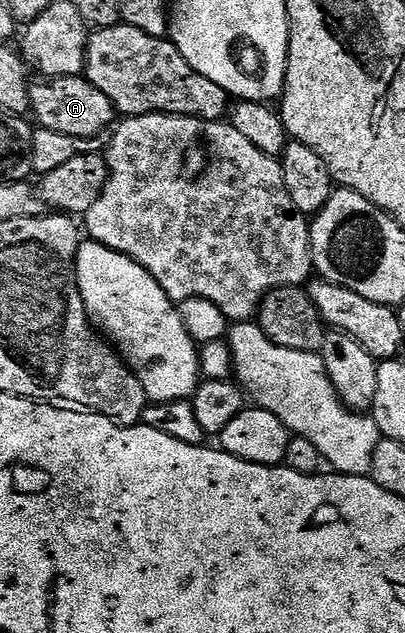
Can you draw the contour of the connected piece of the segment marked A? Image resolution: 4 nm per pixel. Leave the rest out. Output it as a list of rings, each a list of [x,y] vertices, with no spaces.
[[[85,75],[35,79],[30,86],[30,112],[41,127],[56,130],[56,134],[68,134],[78,142],[89,142],[94,136],[103,135],[116,117],[114,103],[96,90]]]

